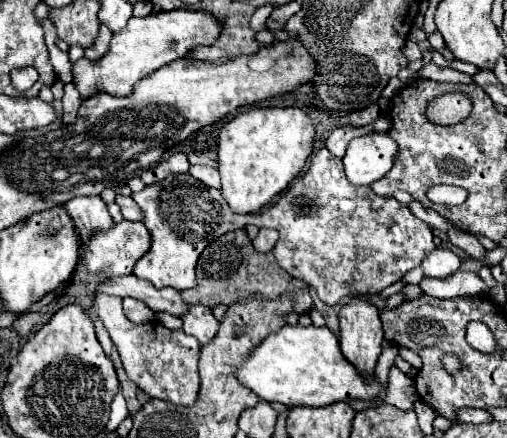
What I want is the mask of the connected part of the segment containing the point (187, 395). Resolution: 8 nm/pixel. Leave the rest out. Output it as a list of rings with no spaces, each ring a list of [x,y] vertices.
[[[97,292],[93,308],[99,320],[105,324],[107,332],[111,334],[111,340],[119,350],[127,376],[145,394],[149,394],[151,398],[161,398],[181,406],[191,406],[195,402],[197,390],[199,390],[197,362],[199,362],[201,346],[193,336],[187,336],[183,330],[169,330],[159,322],[141,324],[141,326],[129,322],[127,316],[123,314],[121,298],[115,298],[115,296],[105,296]]]

